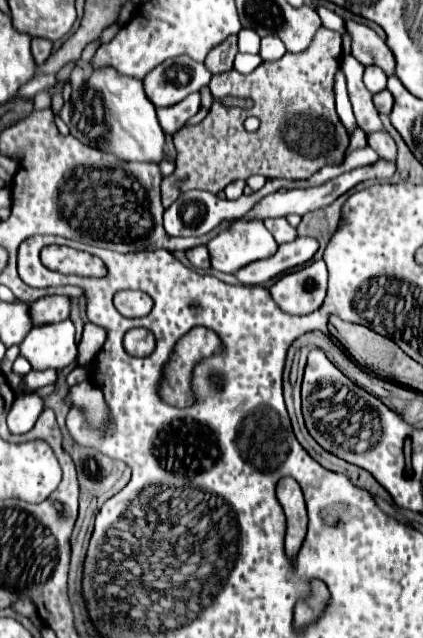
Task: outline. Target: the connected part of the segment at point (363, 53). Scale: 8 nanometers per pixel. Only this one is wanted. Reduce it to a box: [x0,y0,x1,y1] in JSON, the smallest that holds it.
[344,19,396,75]

